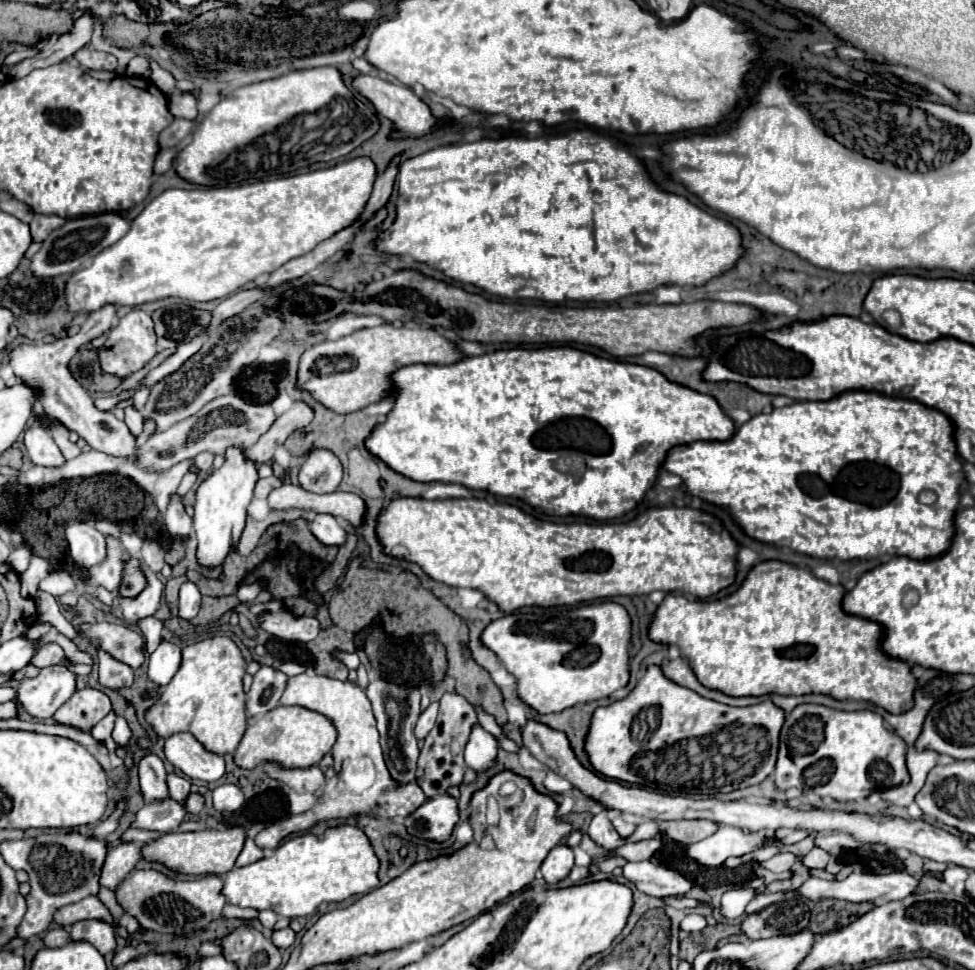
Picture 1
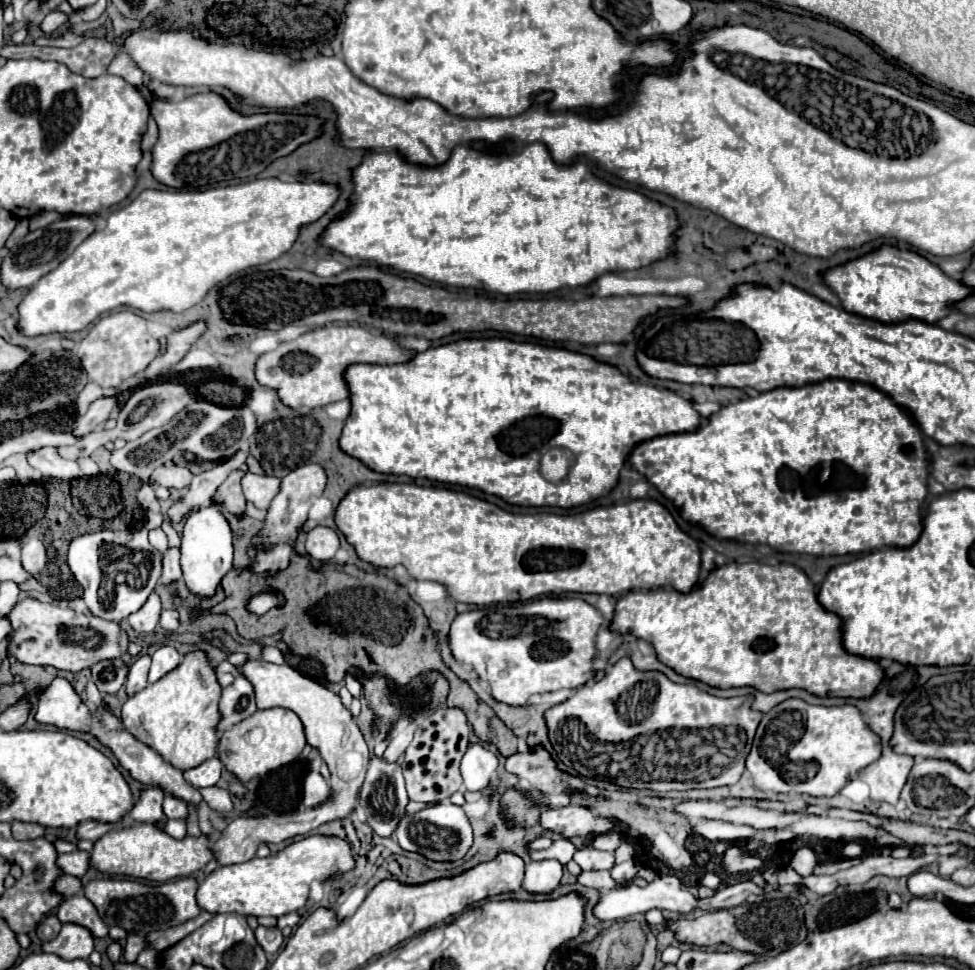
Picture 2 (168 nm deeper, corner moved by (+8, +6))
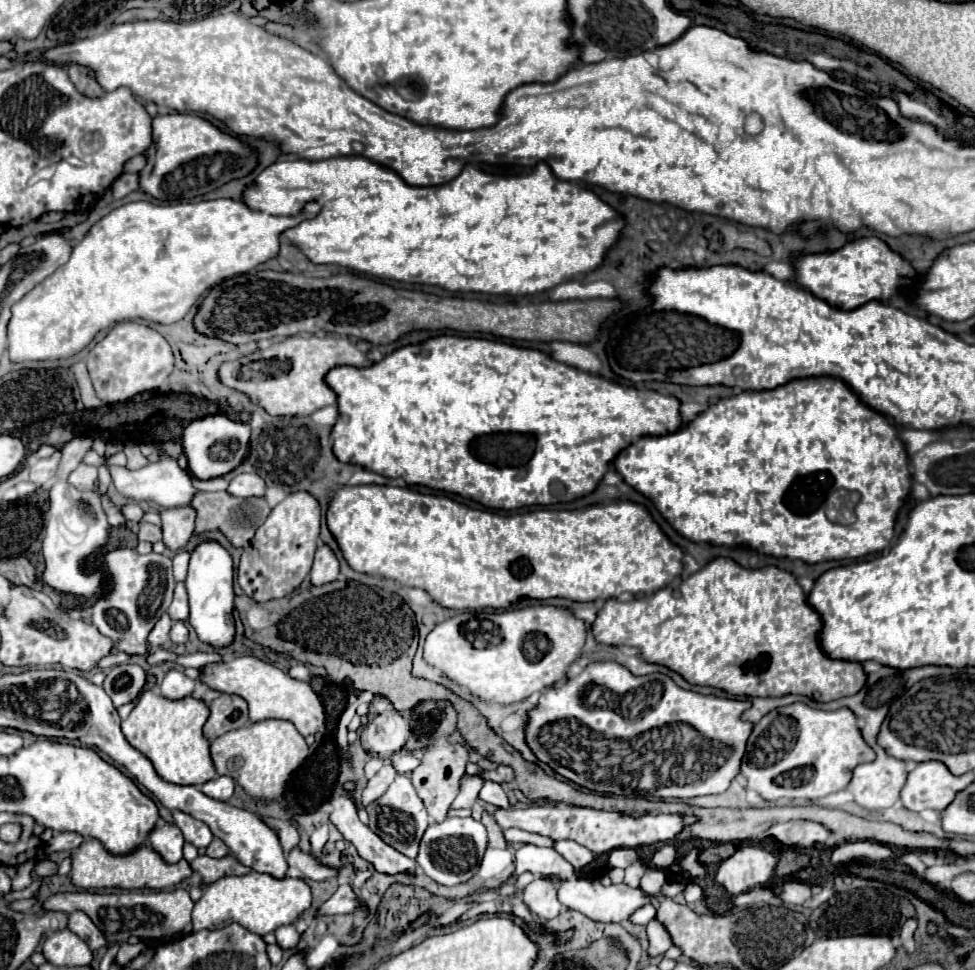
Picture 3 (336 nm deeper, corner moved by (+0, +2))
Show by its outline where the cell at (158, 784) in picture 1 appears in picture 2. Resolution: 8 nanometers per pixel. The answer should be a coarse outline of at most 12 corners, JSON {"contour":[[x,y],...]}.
{"contour":[[159,785],[145,787],[129,817],[163,827],[165,793]]}

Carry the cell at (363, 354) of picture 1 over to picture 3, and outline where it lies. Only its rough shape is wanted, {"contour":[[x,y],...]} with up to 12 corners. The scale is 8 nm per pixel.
{"contour":[[295,335],[217,379],[269,415],[335,405],[323,377],[371,365],[347,337]]}

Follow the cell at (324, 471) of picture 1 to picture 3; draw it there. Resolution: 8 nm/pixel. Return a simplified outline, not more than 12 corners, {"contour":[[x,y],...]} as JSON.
{"contour":[[291,493],[241,553],[237,583],[265,603],[311,571],[319,503]]}

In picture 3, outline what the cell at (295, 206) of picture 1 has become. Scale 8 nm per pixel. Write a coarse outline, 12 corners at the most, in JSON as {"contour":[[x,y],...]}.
{"contour":[[127,203],[11,307],[11,363],[171,325],[317,215]]}

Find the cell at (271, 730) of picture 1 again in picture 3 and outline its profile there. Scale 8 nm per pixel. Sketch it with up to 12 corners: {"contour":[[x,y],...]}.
{"contour":[[267,719],[211,741],[219,775],[279,801],[307,759],[289,721]]}

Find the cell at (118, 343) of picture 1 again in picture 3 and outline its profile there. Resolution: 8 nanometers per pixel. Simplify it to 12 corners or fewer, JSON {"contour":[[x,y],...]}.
{"contour":[[117,323],[85,359],[103,405],[159,389],[173,371],[163,335]]}

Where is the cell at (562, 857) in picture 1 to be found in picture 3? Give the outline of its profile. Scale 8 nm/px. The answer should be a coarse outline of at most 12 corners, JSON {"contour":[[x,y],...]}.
{"contour":[[537,877],[523,901],[539,919],[561,913],[553,883]]}

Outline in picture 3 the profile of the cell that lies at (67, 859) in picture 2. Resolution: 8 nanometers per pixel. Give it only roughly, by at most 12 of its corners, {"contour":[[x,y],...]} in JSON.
{"contour":[[49,859],[35,865],[37,877],[55,875],[57,865]]}

